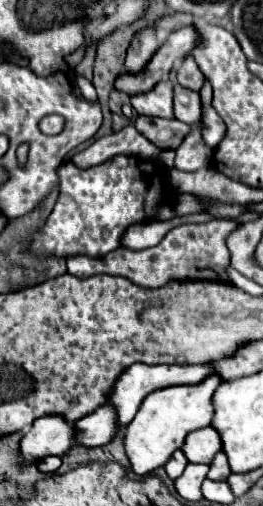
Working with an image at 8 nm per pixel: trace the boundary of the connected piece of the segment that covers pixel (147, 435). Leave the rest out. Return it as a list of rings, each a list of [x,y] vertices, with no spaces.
[[[211,376],[201,384],[195,386],[173,386],[165,390],[157,390],[141,402],[139,412],[135,414],[133,422],[125,430],[125,454],[131,464],[131,472],[143,476],[151,470],[163,466],[175,450],[179,450],[185,442],[185,436],[191,430],[199,430],[203,426],[211,424],[213,418],[213,406],[211,396],[215,388],[221,384],[219,378]]]

